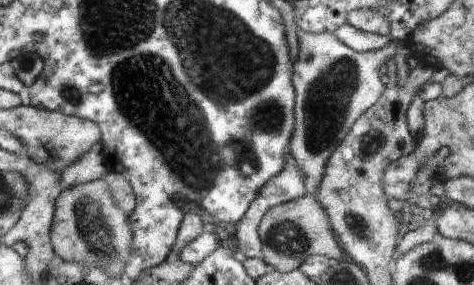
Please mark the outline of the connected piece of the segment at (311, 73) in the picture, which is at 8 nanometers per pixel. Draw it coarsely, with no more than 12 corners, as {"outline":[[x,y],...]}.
{"outline":[[297,31],[289,153],[316,196],[392,36]]}

